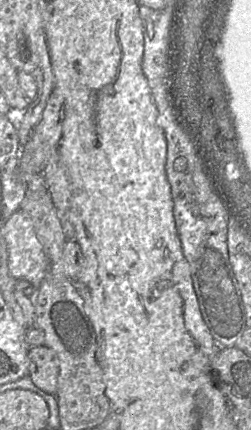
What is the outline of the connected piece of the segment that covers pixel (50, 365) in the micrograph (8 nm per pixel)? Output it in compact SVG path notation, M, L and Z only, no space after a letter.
M47 346L30 347L28 351L29 376L42 391L56 397L58 384L58 358Z

